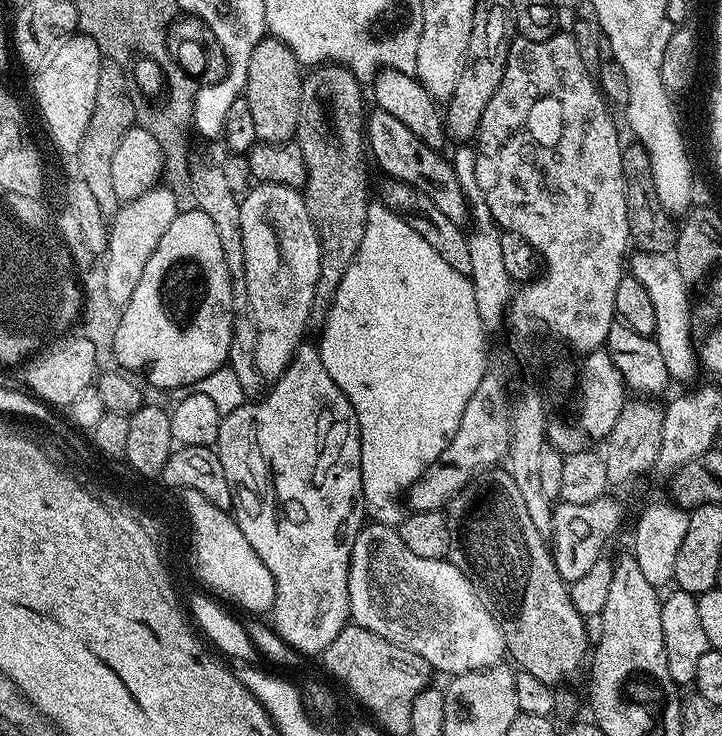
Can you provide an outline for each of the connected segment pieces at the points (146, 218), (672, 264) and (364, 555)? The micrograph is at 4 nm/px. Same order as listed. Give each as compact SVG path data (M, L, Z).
M155 186L133 200L125 200L116 215L111 217L107 225L110 236L110 259L106 275L107 294L116 305L123 306L130 302L138 281L146 270L146 262L150 262L150 254L158 250L158 242L162 242L162 234L174 222L177 209L174 194L167 186Z
M633 251L630 256L630 275L640 283L642 290L646 290L646 295L654 306L654 322L656 323L654 339L658 350L662 350L662 358L666 362L669 377L673 381L686 379L695 368L698 368L698 356L694 351L694 344L692 348L692 316L688 313L688 296L690 297L688 283L684 281L682 274L678 274L675 259L662 252Z
M365 523L364 527L360 529L360 533L354 538L354 546L350 554L350 566L348 567L348 610L351 623L362 626L366 630L374 630L374 634L382 634L382 638L386 638L406 650L414 650L414 654L426 658L426 662L437 673L448 672L447 674L452 676L461 676L464 672L492 668L494 665L501 663L506 656L504 635L499 622L490 614L487 603L476 591L476 587L464 579L464 571L460 569L459 563L453 562L451 564L447 558L435 560L434 558L422 558L418 554L414 554L414 550L410 550L410 546L406 546L406 542L402 542L399 531L393 525L391 528L388 524Z

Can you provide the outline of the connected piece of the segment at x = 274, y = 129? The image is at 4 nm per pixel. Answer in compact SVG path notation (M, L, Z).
M275 38L262 39L258 42L258 46L254 46L254 54L250 54L250 70L246 74L246 86L242 94L246 102L250 102L250 115L254 117L257 141L265 144L283 144L295 137L298 126L298 102L302 98L303 85L302 65L298 62L298 58L294 58L290 46Z

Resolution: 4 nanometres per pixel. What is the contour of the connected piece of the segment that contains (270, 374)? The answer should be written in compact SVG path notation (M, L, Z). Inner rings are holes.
M257 183L252 187L245 197L241 197L239 208L239 222L245 244L246 292L257 324L255 363L268 382L275 382L287 370L296 349L305 339L308 319L314 316L312 303L316 301L320 239L306 208L304 195L299 189L278 183Z

